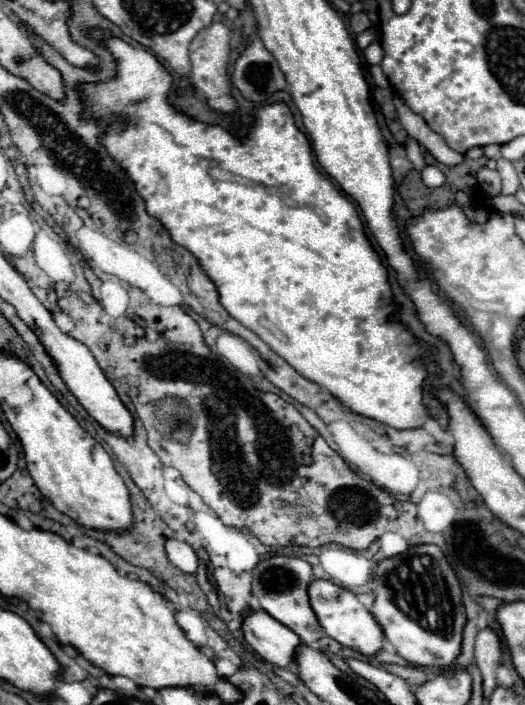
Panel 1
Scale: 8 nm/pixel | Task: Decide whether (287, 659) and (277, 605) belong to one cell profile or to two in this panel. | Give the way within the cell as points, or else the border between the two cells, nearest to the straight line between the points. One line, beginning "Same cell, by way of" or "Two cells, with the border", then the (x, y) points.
Two cells, with the border (261, 609), (270, 614), (272, 618), (278, 620), (280, 624), (290, 628), (294, 634), (300, 637), (301, 643)

